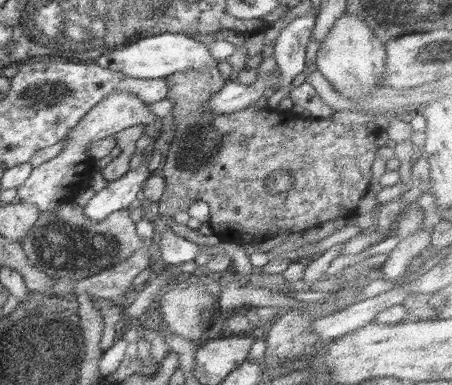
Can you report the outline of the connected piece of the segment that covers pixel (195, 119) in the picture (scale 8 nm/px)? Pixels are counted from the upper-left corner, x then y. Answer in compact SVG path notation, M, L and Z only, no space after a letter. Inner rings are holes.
M217 65L204 66L204 70L181 71L168 75L166 80L166 98L173 102L171 112L177 121L177 129L162 167L166 187L161 197L160 215L172 218L179 212L186 212L192 202L204 200L211 209L210 227L222 242L249 244L250 241L265 241L278 235L298 238L306 230L356 214L358 201L372 184L371 164L379 148L376 138L382 132L378 125L352 126L332 118L306 118L295 109L274 111L256 104L240 113L212 115L208 113L208 100L226 82ZM280 169L292 173L292 187L282 193L272 193L268 191L266 178Z

